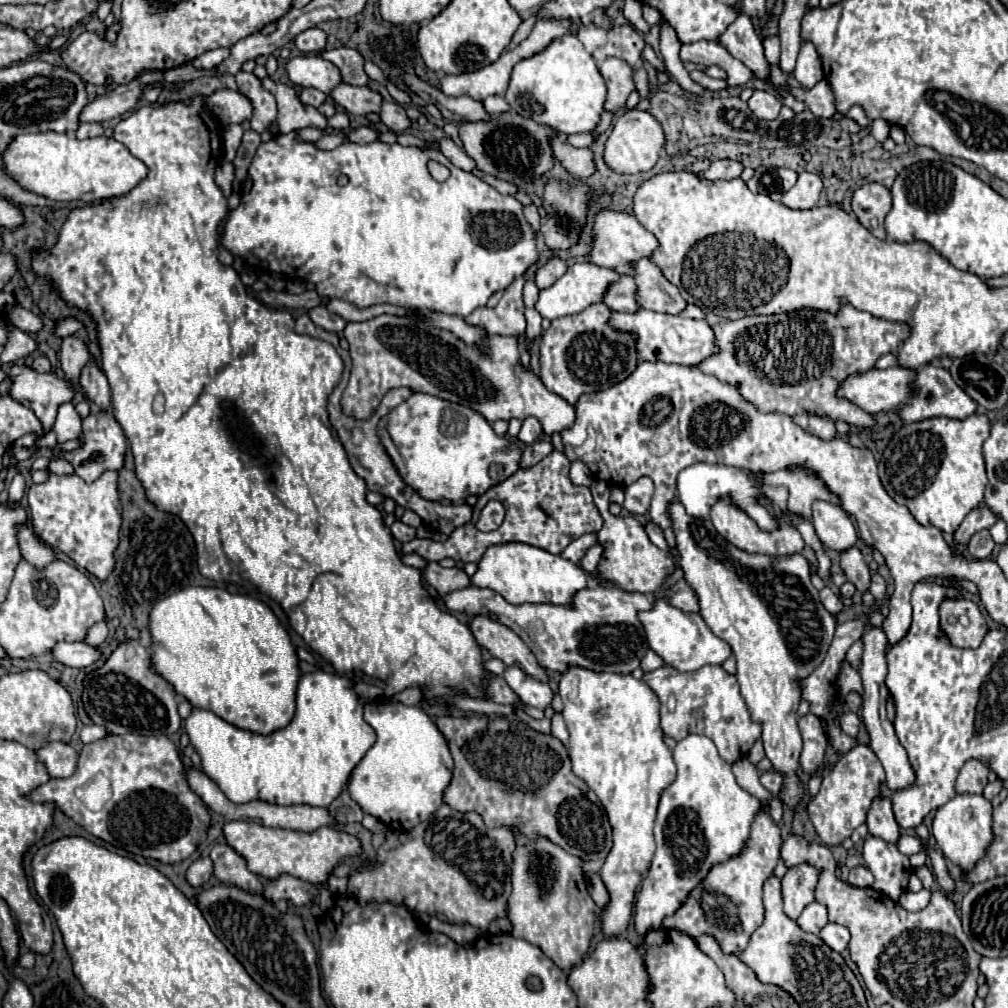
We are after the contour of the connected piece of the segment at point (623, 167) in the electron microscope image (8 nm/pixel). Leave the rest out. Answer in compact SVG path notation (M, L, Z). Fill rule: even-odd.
M628 110L624 112L614 128L612 134L606 142L606 150L604 150L604 162L618 174L638 174L638 172L646 172L652 170L654 164L658 162L658 154L660 150L666 146L666 138L664 138L664 130L660 126L660 122L646 110Z

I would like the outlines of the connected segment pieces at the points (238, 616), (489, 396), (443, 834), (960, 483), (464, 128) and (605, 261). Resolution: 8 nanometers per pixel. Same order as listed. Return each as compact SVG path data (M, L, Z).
M190 586L154 606L154 612L150 612L150 632L154 670L192 706L206 708L236 728L262 736L286 728L294 718L296 688L300 680L298 656L290 642L290 634L264 602L250 596L228 594L225 588Z
M390 314L368 322L348 322L344 336L350 344L352 370L342 394L342 410L358 420L368 420L388 390L408 386L416 392L468 406L488 422L534 416L548 436L574 426L576 408L550 392L538 376L518 364L518 340L514 336L488 336L488 352L482 354L446 330L434 330L424 322L418 324L416 320Z
M442 804L430 820L418 824L410 832L390 832L386 842L376 850L376 860L380 866L376 870L354 874L348 882L348 894L354 896L360 906L370 902L404 904L410 910L436 916L448 924L470 924L486 934L492 920L508 916L514 848L516 840L508 828L486 828L476 812L462 814L448 804Z
M972 414L964 420L954 418L928 418L914 424L904 424L888 442L882 460L878 464L880 482L884 490L896 500L898 504L906 506L910 514L922 526L936 526L946 534L952 534L960 522L966 518L970 510L982 504L984 488L986 488L986 468L982 456L982 444L990 436L990 420L986 414Z
M504 112L498 118L490 118L488 122L460 124L460 140L464 144L466 154L476 162L478 170L512 182L516 186L526 184L532 180L532 176L542 176L552 168L554 158L552 148L548 144L552 134L554 132L550 128L510 112Z
M612 210L598 212L594 222L594 248L592 248L592 254L588 256L590 262L622 272L626 276L636 276L634 264L642 258L650 258L656 250L658 250L656 236L650 234L632 214L612 212Z

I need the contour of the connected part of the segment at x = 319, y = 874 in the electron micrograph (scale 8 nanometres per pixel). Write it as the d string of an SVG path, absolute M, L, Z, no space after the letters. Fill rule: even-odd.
M228 822L224 826L226 842L246 858L250 872L264 876L268 880L276 880L282 874L290 874L304 882L326 884L332 870L344 858L360 856L362 844L356 836L350 836L344 830L336 828L318 828L316 832L294 832L284 828L268 828L254 822Z

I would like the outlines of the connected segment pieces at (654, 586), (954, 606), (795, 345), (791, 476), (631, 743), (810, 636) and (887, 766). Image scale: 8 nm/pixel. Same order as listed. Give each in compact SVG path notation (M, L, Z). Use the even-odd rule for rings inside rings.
M594 480L590 486L594 504L598 506L604 518L604 528L598 532L598 540L602 540L606 548L606 560L602 560L602 580L610 580L608 586L620 586L622 590L628 592L654 594L658 588L662 588L666 578L676 570L678 560L670 550L662 550L654 546L648 540L644 526L636 518L620 518L610 514L611 488L612 485L604 480Z
M944 600L940 608L940 626L954 646L978 648L988 634L986 618L972 600Z
M850 306L842 308L838 316L802 310L782 316L746 316L712 328L722 352L704 360L698 366L702 372L734 384L746 400L764 412L782 412L788 416L810 412L832 420L844 420L858 430L870 428L874 420L852 402L840 400L836 396L838 384L848 374L870 370L878 356L896 352L910 332L906 324L878 320Z
M804 468L794 470L778 470L764 474L764 484L768 486L786 486L790 492L788 510L810 518L810 506L814 500L828 500L838 504L838 498L812 474Z
M570 666L560 678L564 722L570 732L572 772L596 792L612 824L614 846L600 870L610 892L610 904L602 910L604 934L618 936L632 918L632 904L644 872L654 856L654 818L662 792L674 782L676 764L664 744L660 728L660 700L632 674L594 672Z
M672 500L668 504L668 516L672 520L672 530L676 536L676 550L680 552L680 568L684 572L684 580L696 592L700 604L700 616L708 624L708 628L722 640L732 646L736 656L736 678L742 690L742 698L750 710L752 722L762 726L762 742L768 760L774 770L782 774L782 790L778 794L780 802L790 810L802 808L804 784L798 778L800 770L800 754L802 754L802 736L798 730L798 704L802 700L800 678L808 678L824 660L832 636L836 630L836 618L822 606L818 590L810 582L810 564L798 554L790 558L774 558L762 554L742 552L734 548L728 540L714 530L710 518L692 518L686 514L680 500Z
M866 628L864 632L864 654L862 654L862 666L860 666L860 676L862 676L862 686L864 686L864 696L862 696L862 724L866 726L868 734L870 734L870 748L874 750L874 754L878 756L878 760L882 762L884 770L886 770L886 784L888 788L906 788L914 782L914 772L910 768L906 750L900 746L896 734L894 734L894 726L892 722L886 718L886 700L890 698L890 692L884 684L886 680L886 648L888 640L882 628Z

